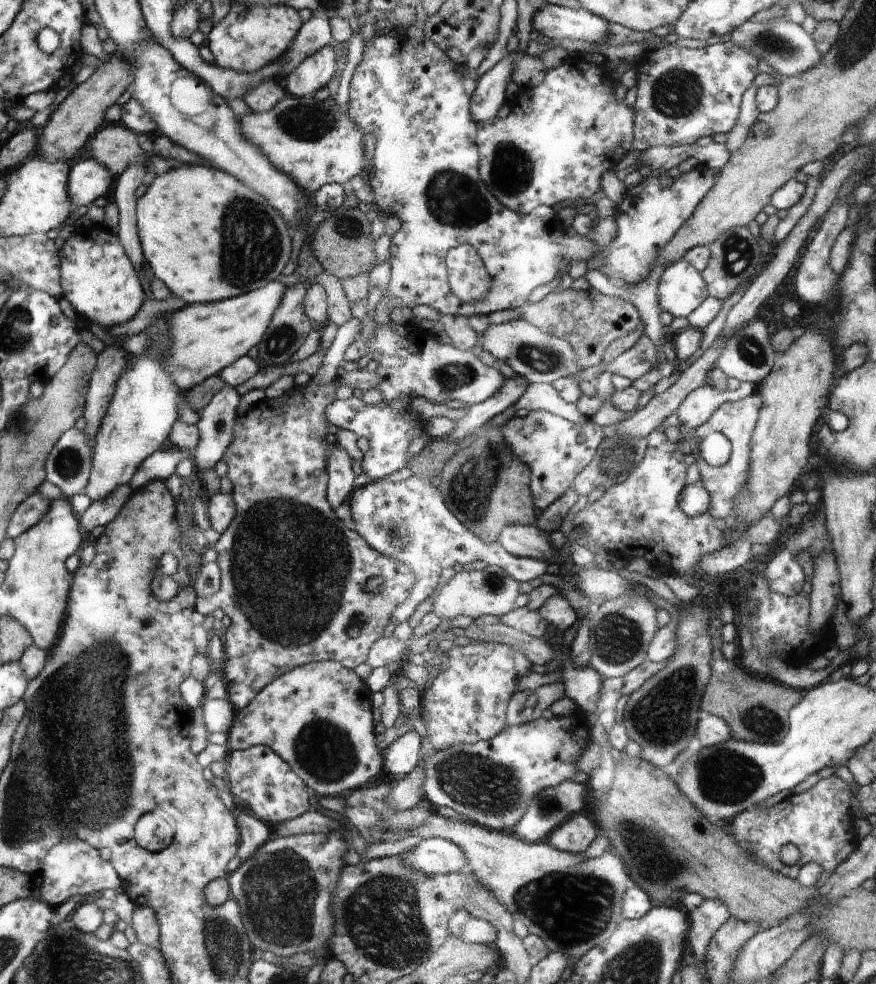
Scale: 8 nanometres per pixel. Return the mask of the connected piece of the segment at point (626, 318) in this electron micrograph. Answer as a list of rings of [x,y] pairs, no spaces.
[[[592,286],[587,290],[576,291],[570,287],[559,293],[551,291],[545,298],[546,302],[544,299],[534,304],[525,302],[520,307],[524,319],[546,333],[566,340],[575,349],[578,366],[582,369],[600,363],[606,348],[614,340],[627,336],[641,322],[633,304],[621,298],[604,296]]]

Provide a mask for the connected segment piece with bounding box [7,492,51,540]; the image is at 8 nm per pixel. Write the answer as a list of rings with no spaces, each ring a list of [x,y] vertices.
[[[37,492],[31,494],[15,510],[14,516],[11,517],[11,522],[7,527],[7,537],[14,540],[23,532],[26,532],[26,529],[32,528],[34,524],[38,524],[38,520],[48,512],[50,502],[51,500],[44,498],[42,494],[38,494]]]

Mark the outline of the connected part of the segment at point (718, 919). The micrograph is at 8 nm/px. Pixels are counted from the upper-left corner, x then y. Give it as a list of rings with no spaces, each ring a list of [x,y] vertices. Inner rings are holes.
[[[704,899],[704,902],[688,916],[690,922],[688,942],[690,942],[696,958],[704,961],[712,936],[728,920],[730,910],[720,900]]]

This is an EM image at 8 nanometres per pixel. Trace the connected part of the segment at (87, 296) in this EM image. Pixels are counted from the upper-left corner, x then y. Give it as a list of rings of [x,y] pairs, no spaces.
[[[93,225],[78,229],[74,236],[65,241],[58,254],[61,289],[63,298],[70,302],[78,316],[91,326],[99,324],[104,328],[118,326],[134,318],[144,303],[145,294],[118,238]]]

